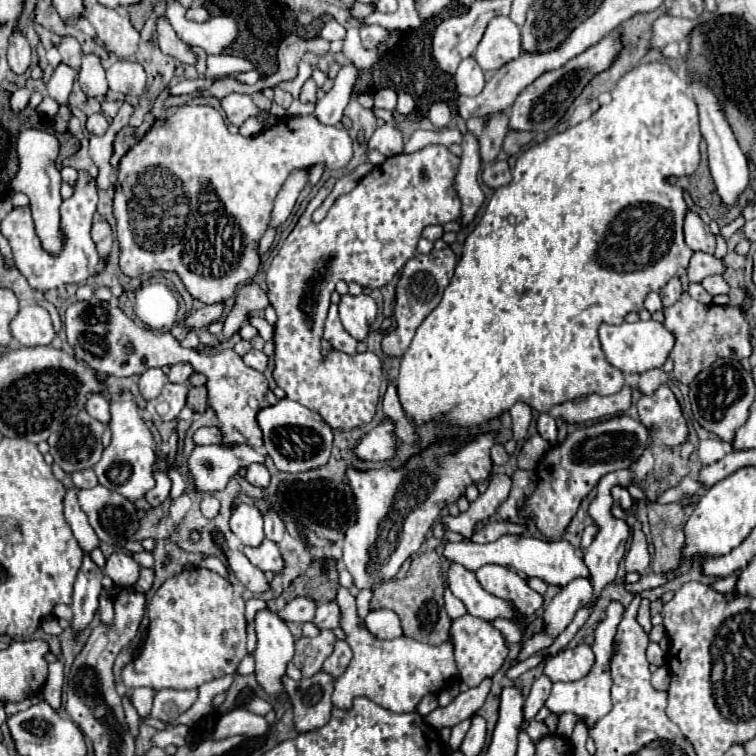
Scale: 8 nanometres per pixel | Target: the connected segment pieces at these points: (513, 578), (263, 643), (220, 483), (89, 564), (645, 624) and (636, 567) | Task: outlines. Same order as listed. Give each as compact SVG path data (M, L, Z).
M486 564L476 572L476 578L484 590L498 598L508 598L522 610L526 616L532 616L536 610L542 608L542 596L534 592L522 576L506 566Z
M268 608L256 612L254 630L258 638L258 648L254 652L258 684L270 696L284 700L286 692L282 688L280 678L286 672L286 664L294 656L292 632L288 630L286 622Z
M220 444L196 446L186 460L188 476L196 492L220 492L228 480L250 464L266 462L266 454L250 446L222 448Z
M84 554L84 564L76 576L74 584L74 602L72 602L72 630L78 636L82 630L88 628L96 610L98 610L98 596L102 592L102 570Z
M642 600L642 604L640 604L640 610L638 610L638 624L644 628L646 634L650 634L652 622L650 622L650 612L648 612L648 600Z
M636 522L632 528L632 548L626 554L624 562L626 562L626 572L638 572L638 574L644 574L644 570L650 564L648 544L646 544L646 536L640 528L640 522Z

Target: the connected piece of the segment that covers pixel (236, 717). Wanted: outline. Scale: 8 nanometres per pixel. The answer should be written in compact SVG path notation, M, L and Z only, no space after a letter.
M236 708L218 720L212 738L222 740L236 734L252 738L252 736L264 736L266 732L268 732L268 722L264 720L264 716L252 714L246 708Z

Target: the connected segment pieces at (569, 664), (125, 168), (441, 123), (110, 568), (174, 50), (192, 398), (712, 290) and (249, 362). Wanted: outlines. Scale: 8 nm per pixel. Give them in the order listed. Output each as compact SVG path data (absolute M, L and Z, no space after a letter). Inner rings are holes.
M578 644L576 648L566 648L564 652L558 652L556 656L550 656L544 666L544 674L552 682L570 682L580 680L590 672L590 666L594 664L594 652L588 644Z
M184 104L178 108L178 112L170 118L156 120L152 124L152 128L142 136L142 140L138 140L128 152L126 156L120 160L120 190L114 196L114 216L116 216L116 234L118 234L118 242L120 242L120 268L126 276L140 276L144 272L154 272L154 270L168 270L174 268L178 272L178 276L182 278L182 282L186 284L188 292L204 302L204 304L218 304L224 302L226 298L234 296L236 290L246 284L248 280L252 280L258 272L260 266L260 256L258 256L258 242L262 238L262 234L266 232L268 224L270 224L270 208L274 204L274 198L282 186L282 182L288 178L288 174L296 168L310 168L318 162L324 162L326 168L330 170L338 170L344 168L352 158L352 140L348 136L348 132L344 128L336 128L336 126L324 126L320 124L312 114L304 116L304 118L284 118L280 120L276 126L272 126L270 130L254 136L254 138L244 138L240 134L230 134L226 128L226 122L222 118L222 114L212 108L212 106L198 106L198 104Z
M436 102L432 108L430 108L430 114L428 114L430 122L436 126L436 128L446 128L452 114L450 114L450 108L444 104L444 102Z
M114 552L104 566L104 574L114 580L114 584L126 588L136 584L140 578L140 564L128 552Z
M158 18L158 44L160 50L172 58L176 58L182 64L196 64L198 56L192 52L190 46L186 46L186 42L182 42L174 28L170 26L170 22L166 18Z
M190 386L186 406L192 408L194 412L204 412L208 408L208 402L206 402L206 386Z
M708 276L708 278L702 280L702 286L712 296L716 296L716 294L728 294L728 284L724 282L722 276Z
M254 348L244 356L244 362L246 362L246 366L250 366L258 372L264 372L268 368L268 356L260 350L254 350Z

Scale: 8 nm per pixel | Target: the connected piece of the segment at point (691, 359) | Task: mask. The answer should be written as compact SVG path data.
M684 292L674 306L664 310L664 314L666 314L664 326L676 338L676 344L670 352L670 358L674 360L674 378L682 384L690 384L716 358L736 356L736 360L742 360L748 358L752 352L746 316L736 306L714 306L714 304L706 306L690 298L688 292Z

